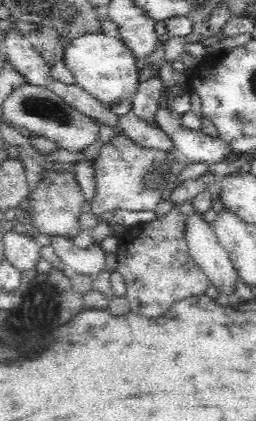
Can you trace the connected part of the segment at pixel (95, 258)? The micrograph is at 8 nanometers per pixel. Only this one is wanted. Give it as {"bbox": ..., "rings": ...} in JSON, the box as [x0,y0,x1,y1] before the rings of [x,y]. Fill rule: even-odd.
{"bbox":[52,236,105,281],"rings":[[[64,236],[52,237],[52,247],[54,254],[72,274],[85,274],[94,281],[105,270],[103,247],[91,244],[86,249],[79,249]]]}

